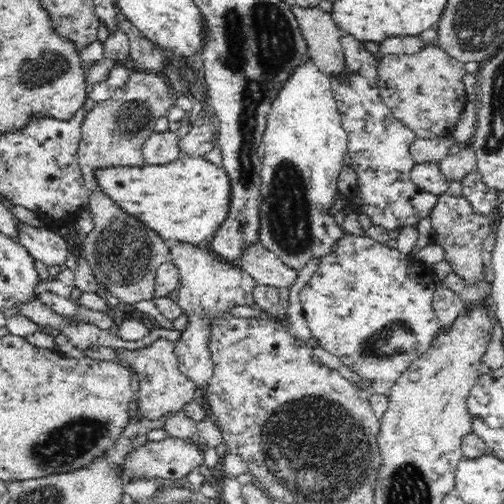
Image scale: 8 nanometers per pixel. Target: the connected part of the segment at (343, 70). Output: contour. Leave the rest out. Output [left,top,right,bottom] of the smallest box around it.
[294,7,352,85]

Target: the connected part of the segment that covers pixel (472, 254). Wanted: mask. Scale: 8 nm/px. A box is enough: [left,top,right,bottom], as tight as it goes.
[429,192,494,286]

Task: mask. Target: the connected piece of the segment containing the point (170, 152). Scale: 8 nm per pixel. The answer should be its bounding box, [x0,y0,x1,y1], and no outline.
[143,131,180,165]

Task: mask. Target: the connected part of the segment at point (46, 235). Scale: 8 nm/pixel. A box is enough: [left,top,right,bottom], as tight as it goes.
[18,224,69,268]

